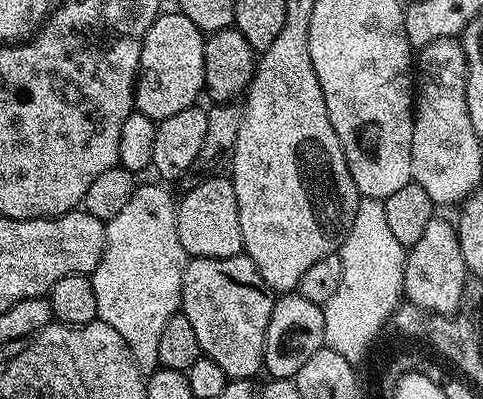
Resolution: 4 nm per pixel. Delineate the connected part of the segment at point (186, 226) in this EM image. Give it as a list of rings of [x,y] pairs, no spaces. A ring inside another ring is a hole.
[[[215,174],[197,181],[186,197],[177,201],[180,243],[187,257],[232,258],[243,251],[240,214],[236,210],[236,190],[225,175]]]

